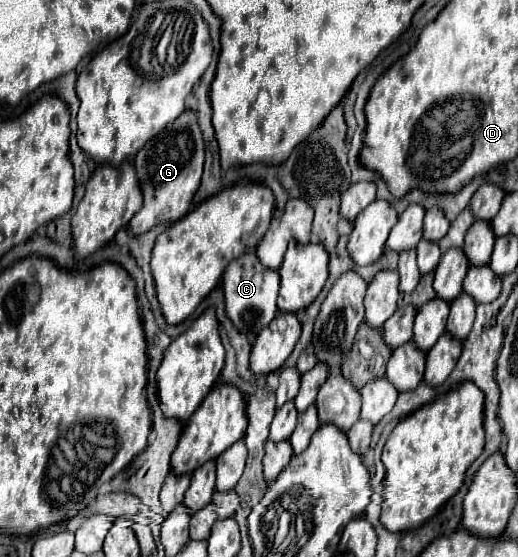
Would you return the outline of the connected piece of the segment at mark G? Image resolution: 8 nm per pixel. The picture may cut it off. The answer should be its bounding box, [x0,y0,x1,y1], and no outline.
[129,111,205,235]

